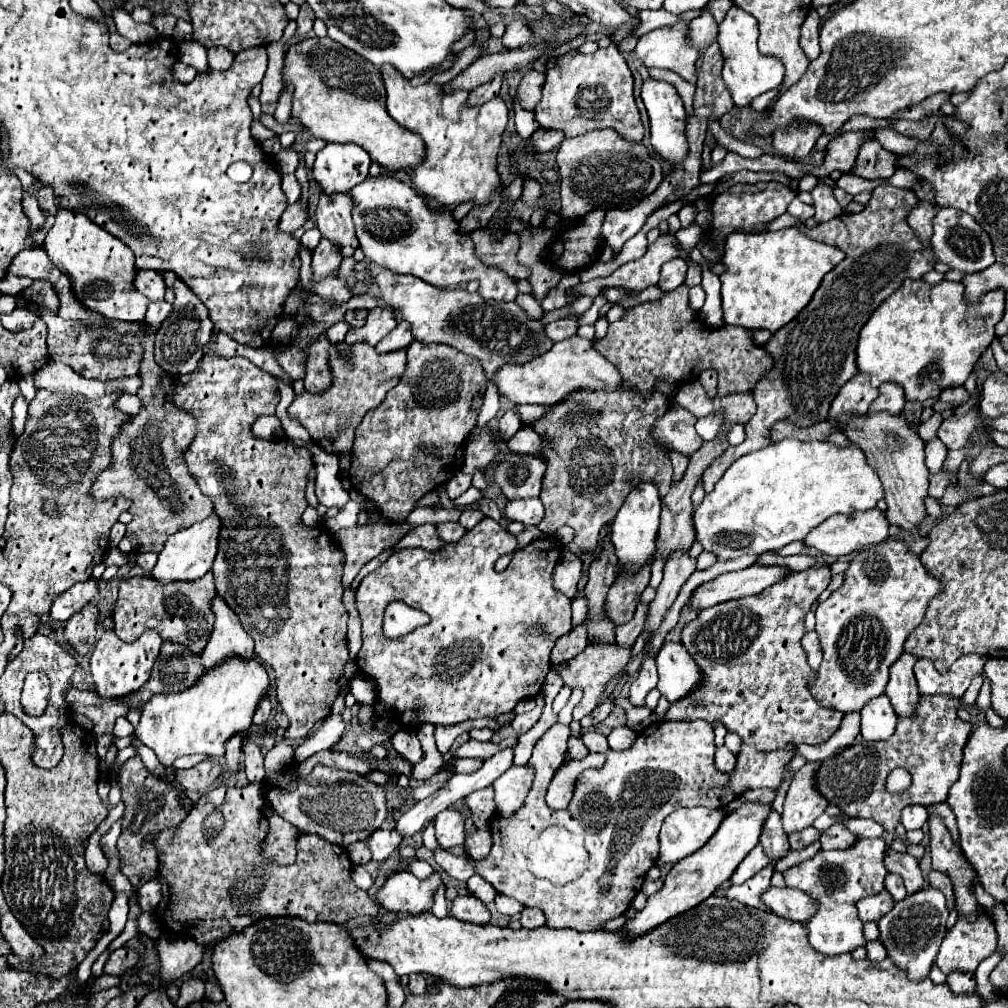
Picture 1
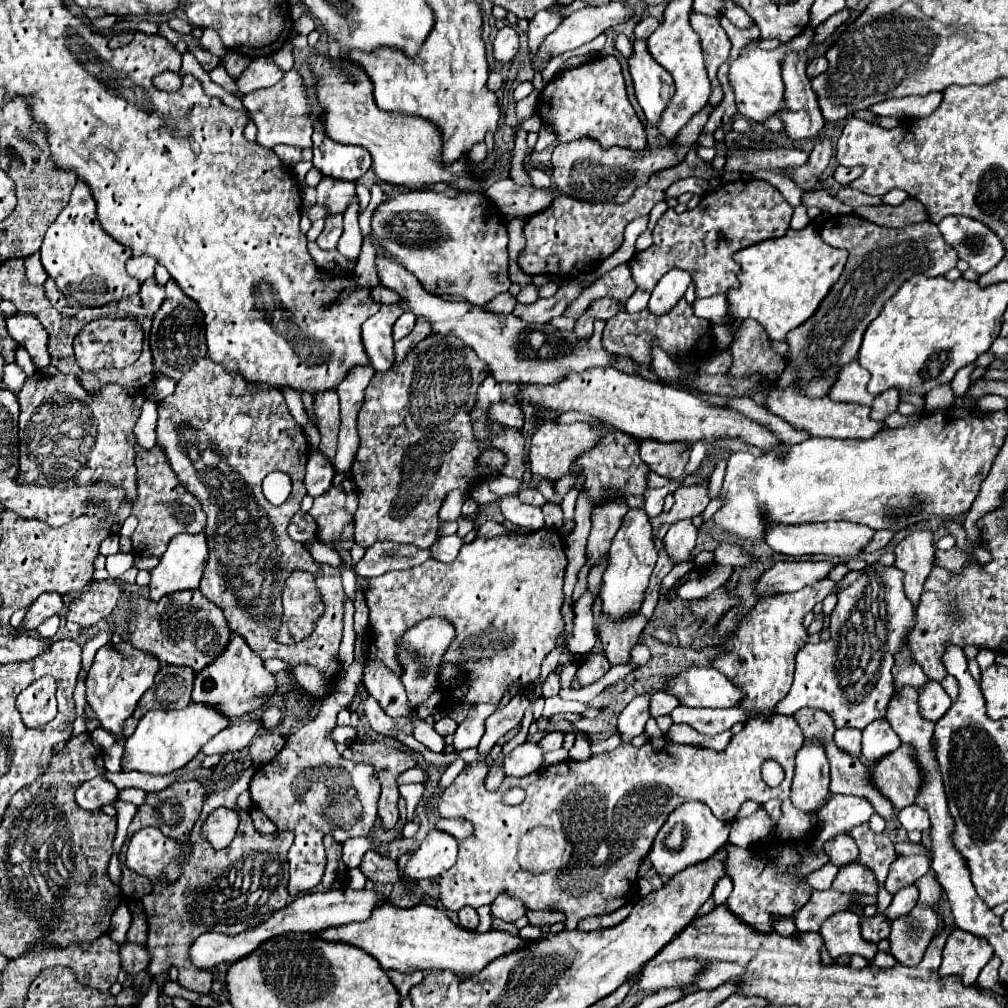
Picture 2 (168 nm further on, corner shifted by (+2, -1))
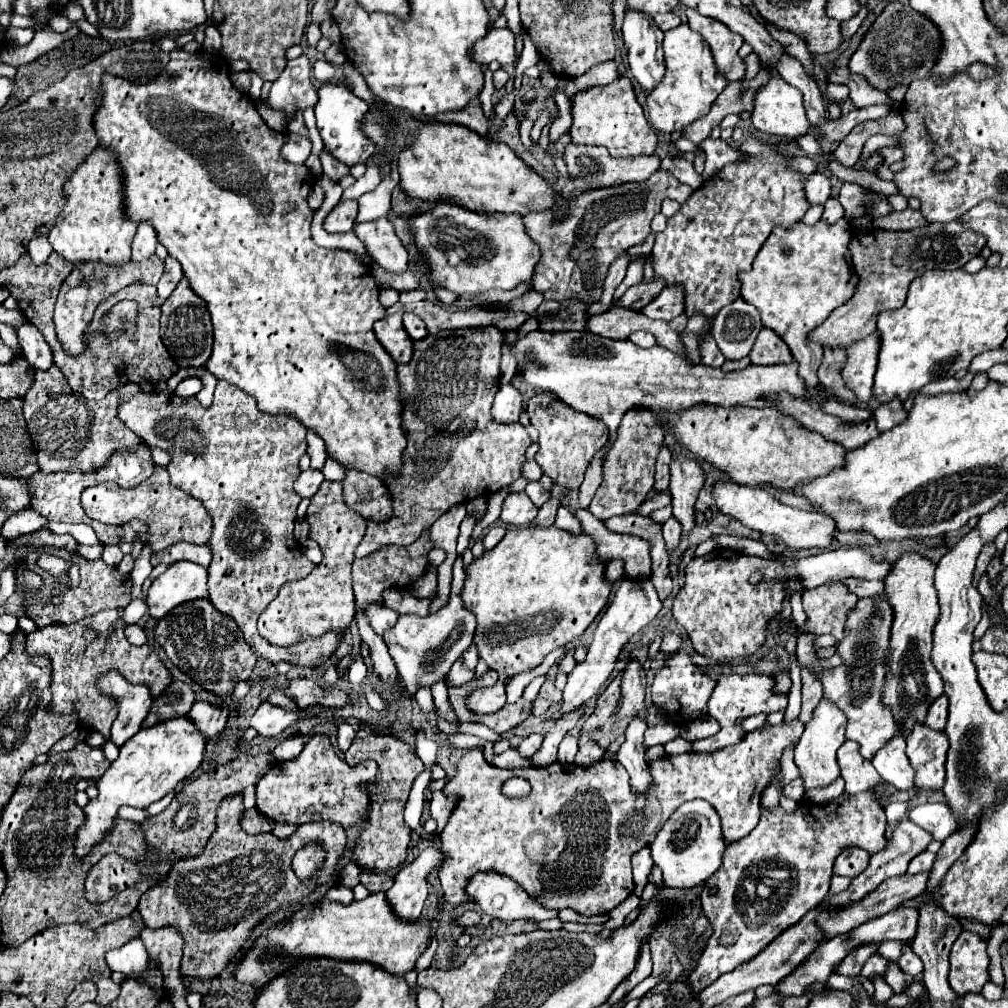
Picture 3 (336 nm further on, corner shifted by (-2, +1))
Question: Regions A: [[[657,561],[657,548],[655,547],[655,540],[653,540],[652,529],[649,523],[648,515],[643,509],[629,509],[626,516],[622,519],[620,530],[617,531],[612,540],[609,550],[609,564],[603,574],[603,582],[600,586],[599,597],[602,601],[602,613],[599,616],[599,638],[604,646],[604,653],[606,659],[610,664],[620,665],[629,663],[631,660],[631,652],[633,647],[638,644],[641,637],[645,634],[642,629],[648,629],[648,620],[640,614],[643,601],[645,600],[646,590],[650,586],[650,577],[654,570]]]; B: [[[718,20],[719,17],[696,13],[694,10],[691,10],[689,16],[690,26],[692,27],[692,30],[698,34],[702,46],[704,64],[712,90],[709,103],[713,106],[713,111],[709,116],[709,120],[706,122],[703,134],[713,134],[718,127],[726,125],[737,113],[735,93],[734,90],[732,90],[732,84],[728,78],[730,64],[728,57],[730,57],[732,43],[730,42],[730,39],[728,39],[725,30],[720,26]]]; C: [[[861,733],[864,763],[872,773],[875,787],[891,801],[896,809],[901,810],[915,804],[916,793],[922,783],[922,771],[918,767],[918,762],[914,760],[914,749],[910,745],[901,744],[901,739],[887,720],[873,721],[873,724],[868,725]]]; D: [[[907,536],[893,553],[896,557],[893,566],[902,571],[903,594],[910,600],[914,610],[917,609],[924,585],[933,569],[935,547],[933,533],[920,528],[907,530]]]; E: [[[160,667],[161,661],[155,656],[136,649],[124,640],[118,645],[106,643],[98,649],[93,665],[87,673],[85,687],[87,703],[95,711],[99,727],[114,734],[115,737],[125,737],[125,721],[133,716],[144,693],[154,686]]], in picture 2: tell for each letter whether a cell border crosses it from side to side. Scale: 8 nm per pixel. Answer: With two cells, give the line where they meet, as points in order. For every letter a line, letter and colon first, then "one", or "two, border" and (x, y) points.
A: two, border (602, 612), (612, 620), (629, 617), (634, 613), (639, 614)
B: two, border (727, 60), (716, 71), (716, 77), (722, 90), (722, 98), (713, 108)
C: two, border (901, 744), (885, 756), (869, 768)
D: one
E: one

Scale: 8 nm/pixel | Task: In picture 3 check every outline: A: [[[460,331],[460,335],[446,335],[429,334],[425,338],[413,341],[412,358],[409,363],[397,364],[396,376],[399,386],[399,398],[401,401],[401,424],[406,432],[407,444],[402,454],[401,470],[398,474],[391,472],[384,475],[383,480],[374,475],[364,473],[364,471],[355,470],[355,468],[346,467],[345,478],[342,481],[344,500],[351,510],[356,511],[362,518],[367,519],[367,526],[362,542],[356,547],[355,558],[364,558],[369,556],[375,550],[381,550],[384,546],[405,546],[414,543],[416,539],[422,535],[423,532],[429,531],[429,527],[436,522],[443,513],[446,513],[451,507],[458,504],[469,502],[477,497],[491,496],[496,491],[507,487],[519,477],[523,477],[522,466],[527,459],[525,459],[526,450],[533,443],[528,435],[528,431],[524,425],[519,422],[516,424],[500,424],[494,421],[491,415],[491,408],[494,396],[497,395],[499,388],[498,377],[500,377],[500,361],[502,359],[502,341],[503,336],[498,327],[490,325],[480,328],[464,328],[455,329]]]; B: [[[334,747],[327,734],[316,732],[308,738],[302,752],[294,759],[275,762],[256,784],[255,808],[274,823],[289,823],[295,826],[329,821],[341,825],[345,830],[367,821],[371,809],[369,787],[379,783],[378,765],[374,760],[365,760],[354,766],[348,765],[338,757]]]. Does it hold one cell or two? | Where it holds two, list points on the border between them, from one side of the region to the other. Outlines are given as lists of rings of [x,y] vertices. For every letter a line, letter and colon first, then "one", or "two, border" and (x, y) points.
A: two, border (383, 480), (391, 498), (391, 515), (385, 521), (367, 520)
B: one

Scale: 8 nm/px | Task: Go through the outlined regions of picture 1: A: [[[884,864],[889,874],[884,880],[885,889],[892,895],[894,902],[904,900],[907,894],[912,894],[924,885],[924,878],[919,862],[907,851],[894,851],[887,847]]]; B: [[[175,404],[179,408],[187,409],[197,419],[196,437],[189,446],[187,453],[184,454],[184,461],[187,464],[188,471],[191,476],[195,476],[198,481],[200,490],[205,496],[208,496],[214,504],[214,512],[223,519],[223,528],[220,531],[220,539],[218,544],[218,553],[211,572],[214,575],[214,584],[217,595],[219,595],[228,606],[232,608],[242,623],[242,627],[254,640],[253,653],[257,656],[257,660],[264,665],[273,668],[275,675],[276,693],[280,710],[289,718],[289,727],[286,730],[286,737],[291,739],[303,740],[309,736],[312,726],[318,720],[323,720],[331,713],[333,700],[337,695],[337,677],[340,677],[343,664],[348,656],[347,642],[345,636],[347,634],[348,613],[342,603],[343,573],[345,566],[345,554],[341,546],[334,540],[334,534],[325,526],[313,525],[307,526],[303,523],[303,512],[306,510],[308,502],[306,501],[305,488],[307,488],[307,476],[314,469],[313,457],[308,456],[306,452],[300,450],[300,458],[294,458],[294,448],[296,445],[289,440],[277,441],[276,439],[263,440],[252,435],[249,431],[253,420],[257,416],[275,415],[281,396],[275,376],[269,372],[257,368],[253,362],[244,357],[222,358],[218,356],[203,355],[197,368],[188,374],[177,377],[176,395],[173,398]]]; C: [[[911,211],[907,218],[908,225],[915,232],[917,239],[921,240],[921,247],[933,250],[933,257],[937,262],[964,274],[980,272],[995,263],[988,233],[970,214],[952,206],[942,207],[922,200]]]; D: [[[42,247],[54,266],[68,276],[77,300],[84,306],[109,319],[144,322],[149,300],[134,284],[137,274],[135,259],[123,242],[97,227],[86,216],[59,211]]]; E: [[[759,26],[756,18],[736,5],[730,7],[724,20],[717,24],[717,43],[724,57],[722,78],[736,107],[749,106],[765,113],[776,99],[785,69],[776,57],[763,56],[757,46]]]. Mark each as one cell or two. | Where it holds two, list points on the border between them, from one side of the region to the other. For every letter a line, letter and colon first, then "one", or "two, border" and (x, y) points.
A: two, border (889, 873), (893, 872), (901, 878), (907, 893)
B: one
C: two, border (935, 205), (931, 219), (932, 235), (930, 247)
D: one
E: two, border (777, 89), (773, 87), (757, 95), (750, 104)

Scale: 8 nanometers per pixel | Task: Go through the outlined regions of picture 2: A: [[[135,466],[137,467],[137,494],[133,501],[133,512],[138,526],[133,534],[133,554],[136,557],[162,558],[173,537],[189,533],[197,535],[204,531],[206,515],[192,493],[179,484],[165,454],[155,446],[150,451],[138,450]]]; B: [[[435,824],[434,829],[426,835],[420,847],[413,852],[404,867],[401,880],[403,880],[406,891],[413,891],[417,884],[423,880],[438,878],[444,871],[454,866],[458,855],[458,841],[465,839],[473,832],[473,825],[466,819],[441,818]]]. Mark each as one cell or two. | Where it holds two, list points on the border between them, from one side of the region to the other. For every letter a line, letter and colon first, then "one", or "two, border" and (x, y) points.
A: one
B: two, border (434, 828), (447, 832), (457, 841)

